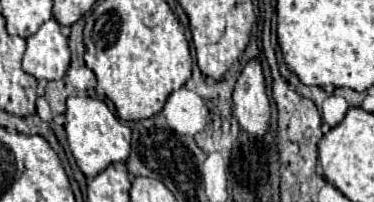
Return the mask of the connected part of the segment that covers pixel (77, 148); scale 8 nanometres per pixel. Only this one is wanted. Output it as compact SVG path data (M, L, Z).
M70 97L64 117L66 117L64 129L68 135L70 151L76 159L78 169L88 179L102 173L108 165L128 159L132 131L130 131L130 127L126 127L118 121L118 117L108 109L108 105L104 101L90 99L90 97Z

